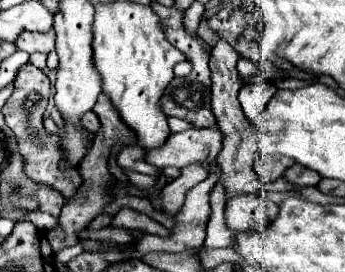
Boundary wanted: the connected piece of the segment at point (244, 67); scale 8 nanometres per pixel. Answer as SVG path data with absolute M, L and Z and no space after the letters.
M238 61L238 73L242 79L250 79L250 77L258 75L260 69L256 65L252 65L252 61Z

